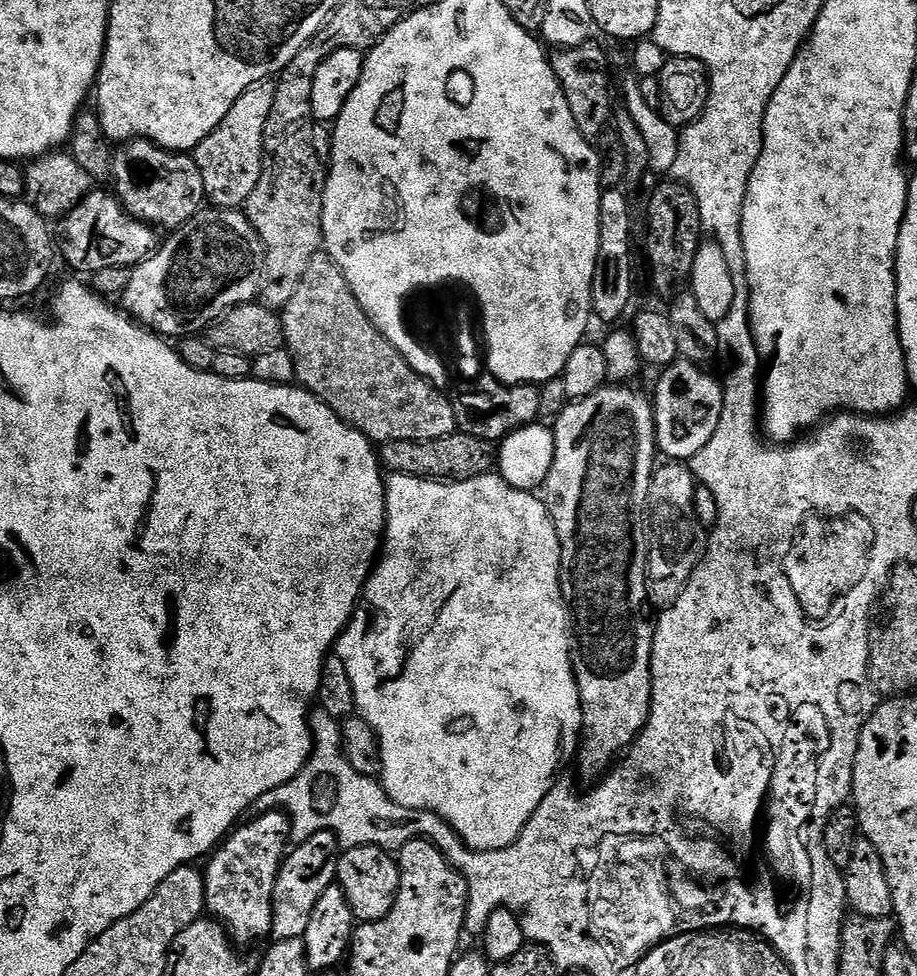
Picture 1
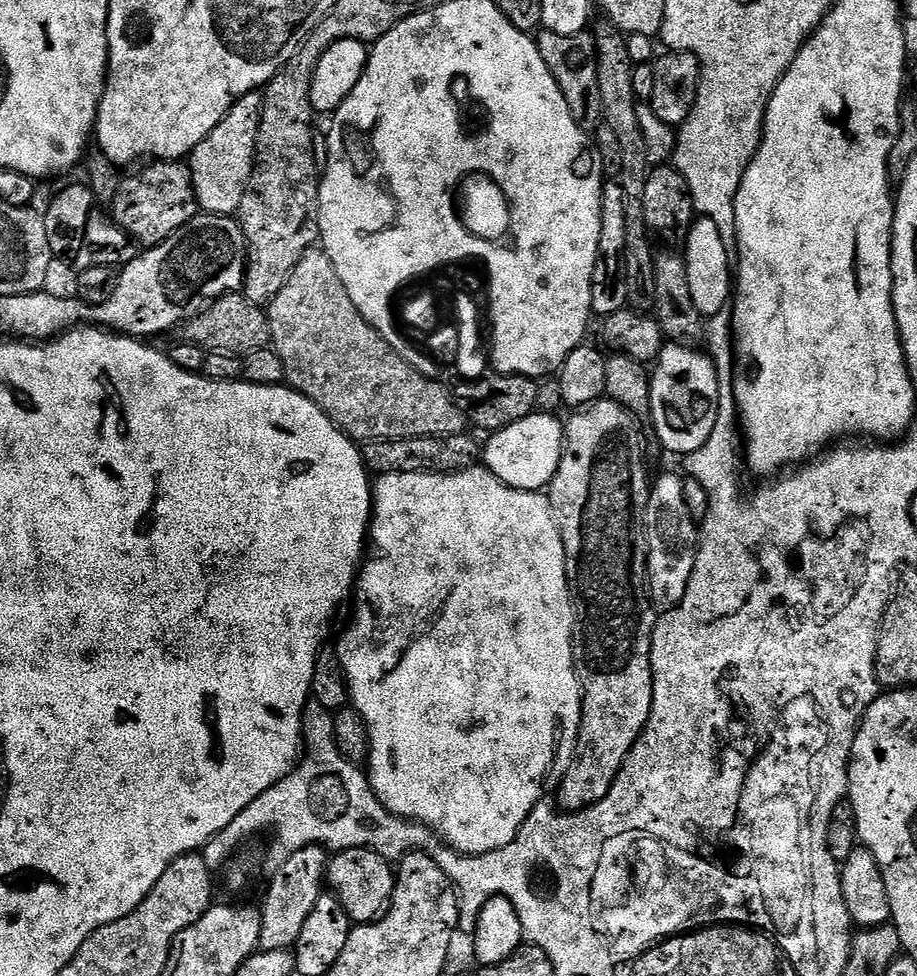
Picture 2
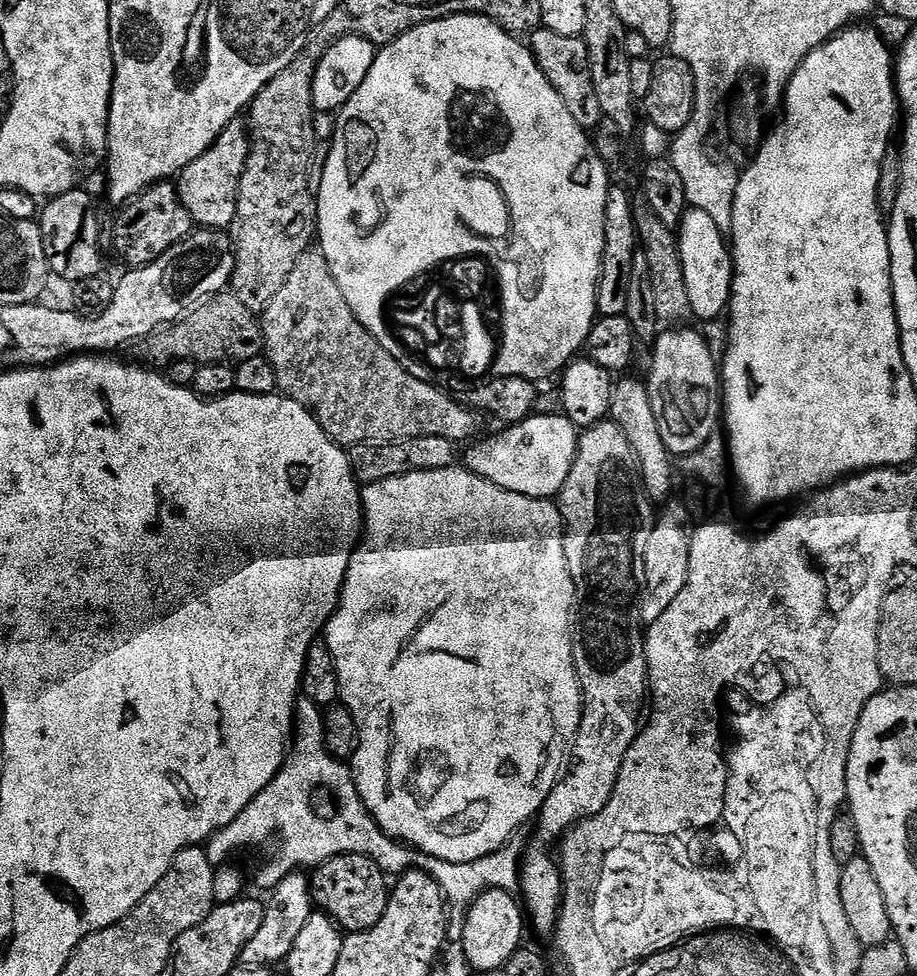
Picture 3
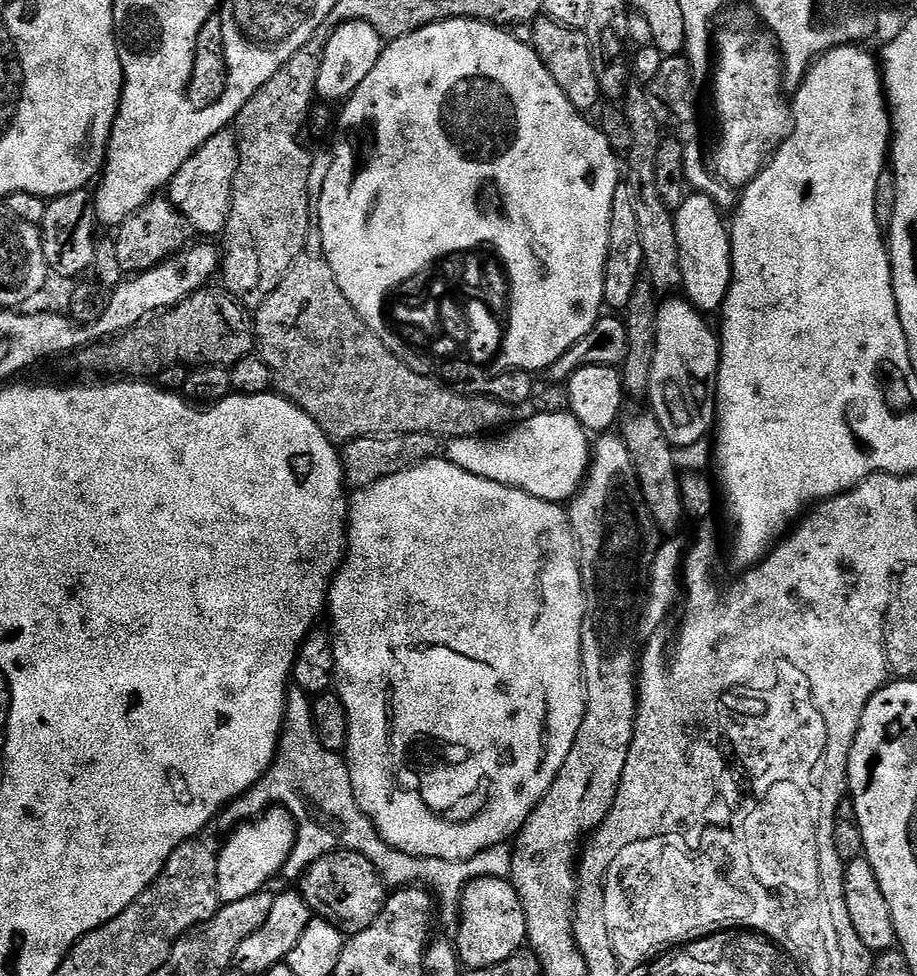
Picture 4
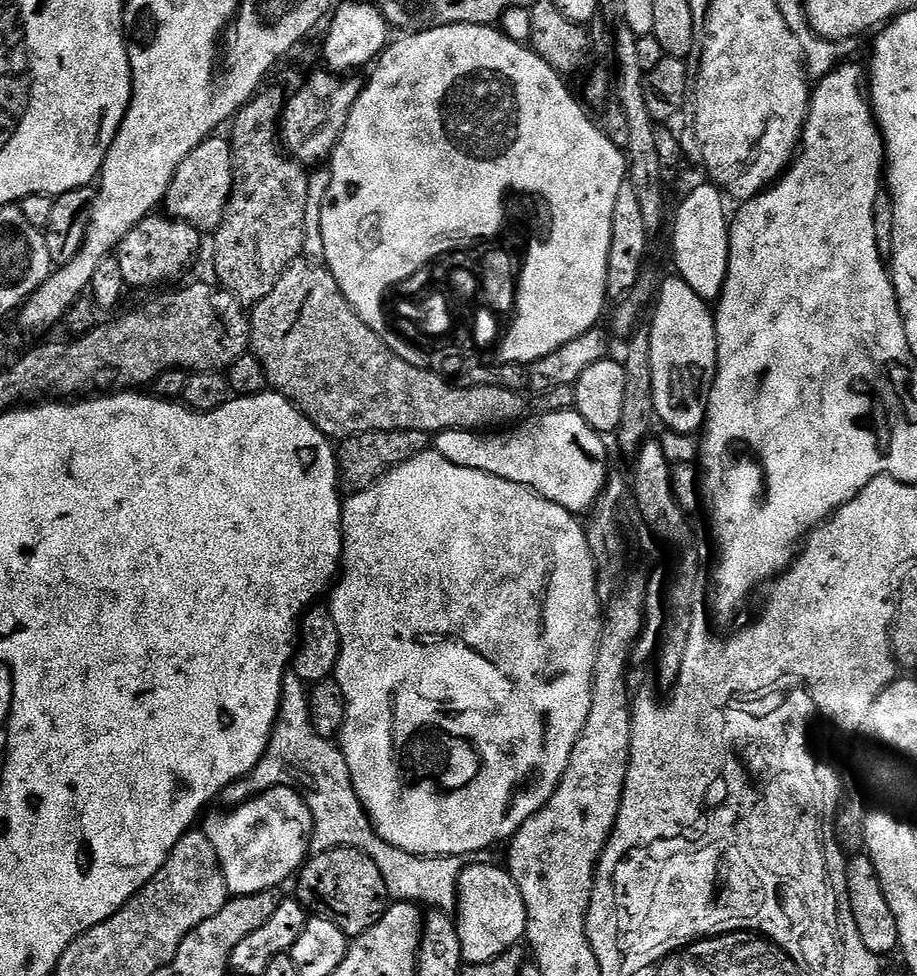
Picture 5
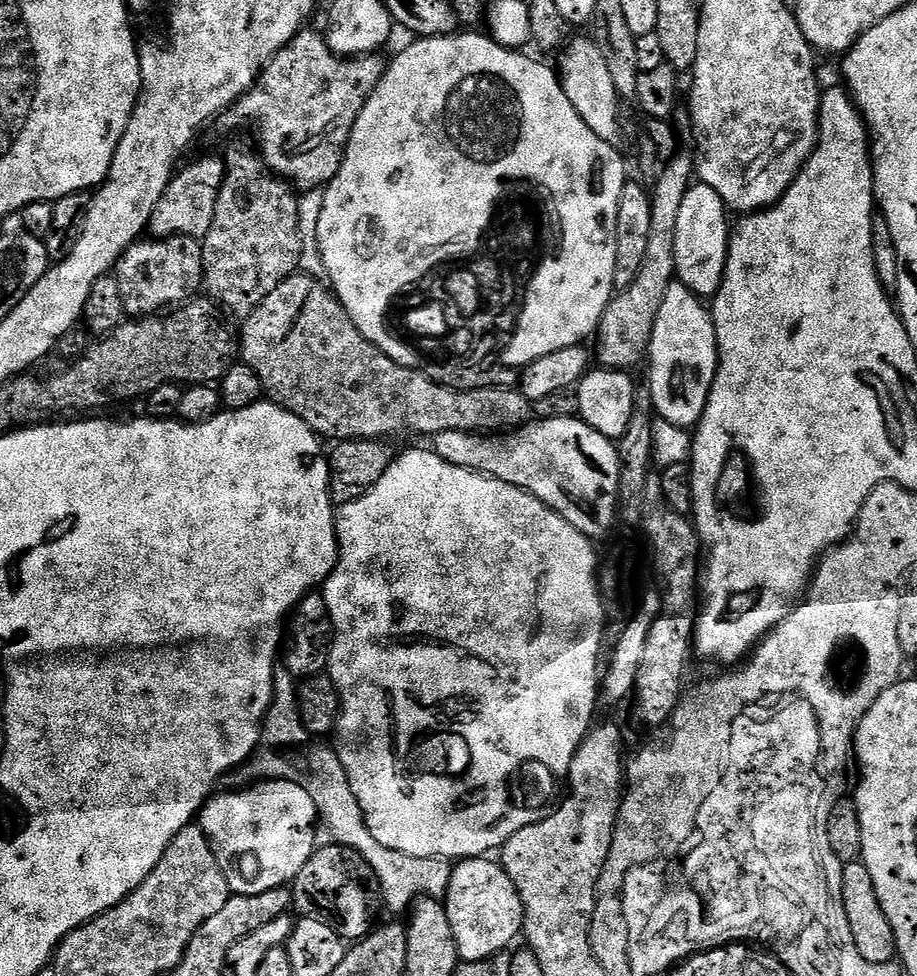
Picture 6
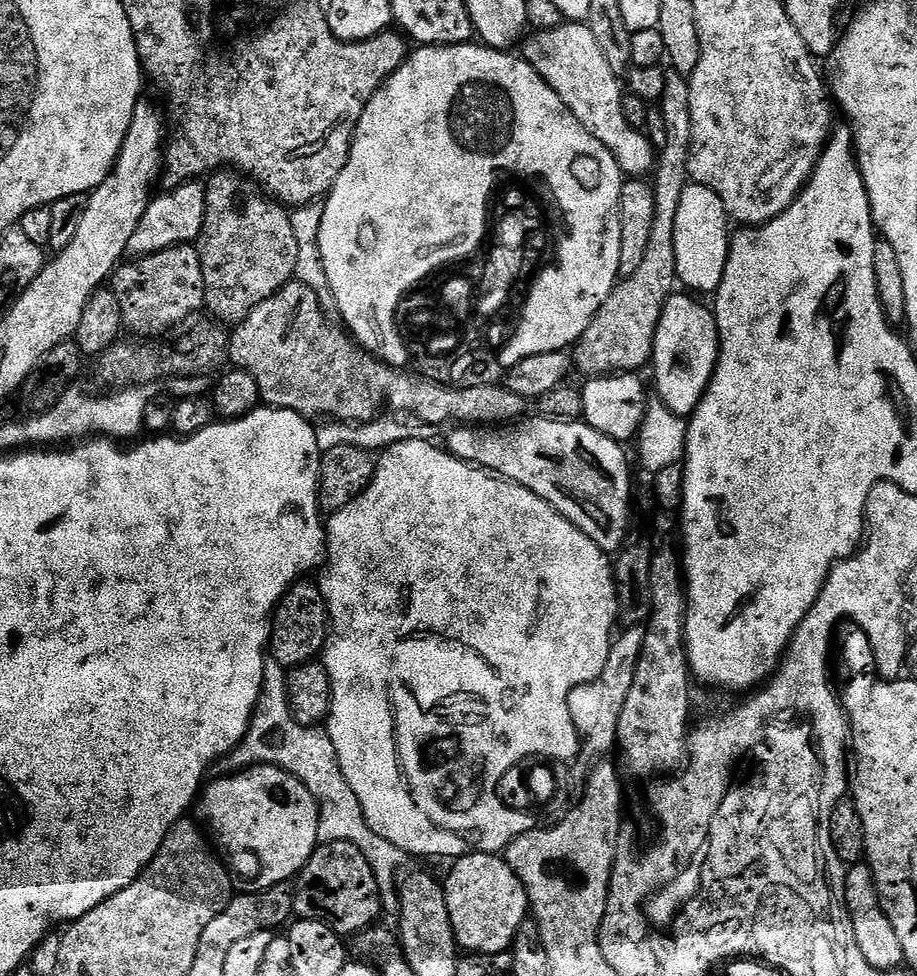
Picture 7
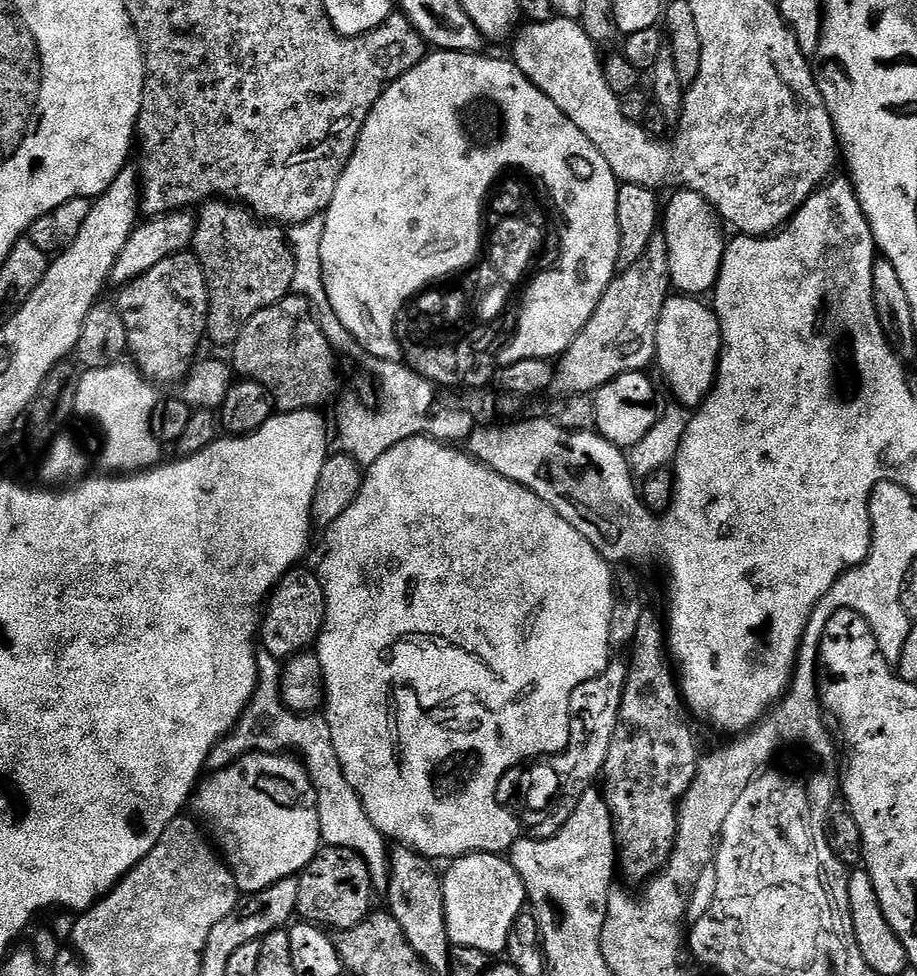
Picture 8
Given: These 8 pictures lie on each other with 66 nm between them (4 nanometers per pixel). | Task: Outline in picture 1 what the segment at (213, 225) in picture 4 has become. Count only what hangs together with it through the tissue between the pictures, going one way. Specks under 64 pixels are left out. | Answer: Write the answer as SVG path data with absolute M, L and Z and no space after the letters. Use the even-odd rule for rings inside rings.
M272 78L254 82L254 86L246 86L238 102L230 106L230 114L226 114L226 118L218 122L216 129L194 149L194 159L202 174L204 195L209 205L240 210L247 205L250 194L254 194L254 186L258 186L258 178L262 174L264 165L264 131L266 130L266 118L270 118L270 109L274 106L275 93L276 80Z

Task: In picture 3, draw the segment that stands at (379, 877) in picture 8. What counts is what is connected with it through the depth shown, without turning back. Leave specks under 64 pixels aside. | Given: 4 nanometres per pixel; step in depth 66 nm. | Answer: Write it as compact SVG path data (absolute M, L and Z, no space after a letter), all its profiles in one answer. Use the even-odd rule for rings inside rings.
M301 698L296 701L296 723L294 725L294 743L288 753L288 759L284 761L280 768L280 773L230 822L230 826L220 828L212 835L211 840L207 841L206 851L210 862L214 866L224 866L235 852L240 852L243 848L256 848L259 844L268 844L272 839L277 840L276 849L272 852L272 857L261 866L256 872L256 884L265 890L271 890L282 882L291 872L306 868L306 864L319 866L332 856L341 856L344 852L353 852L369 856L375 860L376 865L386 874L403 874L409 871L408 864L409 849L394 836L388 835L379 824L375 817L364 805L363 798L356 788L356 779L352 777L352 769L341 757L332 755L324 734L324 712L321 705L315 704L313 700ZM513 838L492 852L489 856L478 858L474 862L448 862L446 860L429 859L426 864L427 871L431 872L432 877L438 881L443 888L445 897L450 905L451 924L448 930L448 940L454 942L463 941L464 922L463 919L468 915L468 907L472 901L476 900L488 888L515 889L520 883L520 858L524 855L526 844L520 838Z

